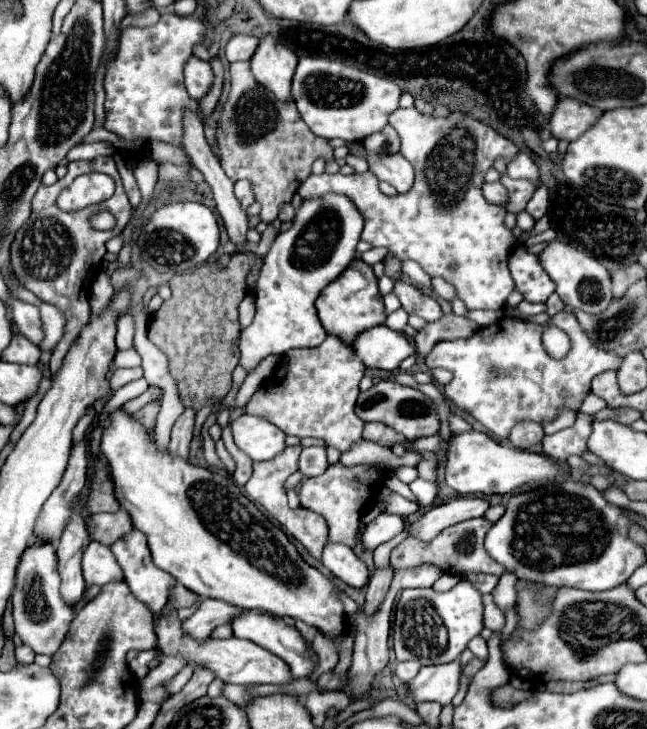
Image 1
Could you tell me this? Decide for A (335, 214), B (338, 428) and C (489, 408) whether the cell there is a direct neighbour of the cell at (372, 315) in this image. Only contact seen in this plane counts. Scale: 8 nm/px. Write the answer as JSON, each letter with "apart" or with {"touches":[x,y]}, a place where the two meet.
{"A":{"touches":[321,291]},"B":{"touches":[339,339]},"C":"apart"}

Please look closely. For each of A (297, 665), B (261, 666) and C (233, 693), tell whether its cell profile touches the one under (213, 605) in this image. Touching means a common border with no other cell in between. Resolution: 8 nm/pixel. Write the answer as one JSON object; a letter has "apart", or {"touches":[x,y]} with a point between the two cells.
{"A":{"touches":[235,615]},"B":{"touches":[191,636]},"C":"apart"}

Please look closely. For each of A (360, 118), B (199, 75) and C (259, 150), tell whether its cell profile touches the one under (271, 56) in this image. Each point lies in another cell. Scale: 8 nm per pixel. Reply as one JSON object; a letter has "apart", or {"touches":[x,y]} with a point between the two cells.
{"A":{"touches":[292,79]},"B":"apart","C":{"touches":[266,87]}}

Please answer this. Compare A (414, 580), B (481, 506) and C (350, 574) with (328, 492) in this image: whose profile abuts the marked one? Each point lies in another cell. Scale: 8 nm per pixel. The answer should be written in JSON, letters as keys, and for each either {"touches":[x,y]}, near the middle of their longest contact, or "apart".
{"A":"apart","B":"apart","C":{"touches":[341,543]}}

